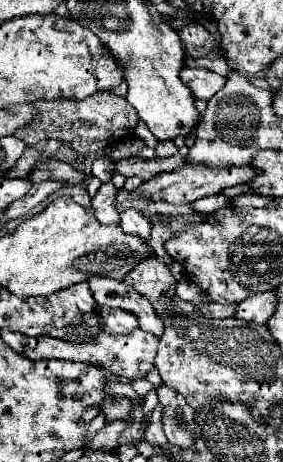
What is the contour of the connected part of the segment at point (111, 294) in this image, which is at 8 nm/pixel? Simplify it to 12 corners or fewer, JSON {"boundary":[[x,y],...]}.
{"boundary":[[91,276],[99,306],[135,314],[141,330],[161,338],[151,302],[113,278]]}

